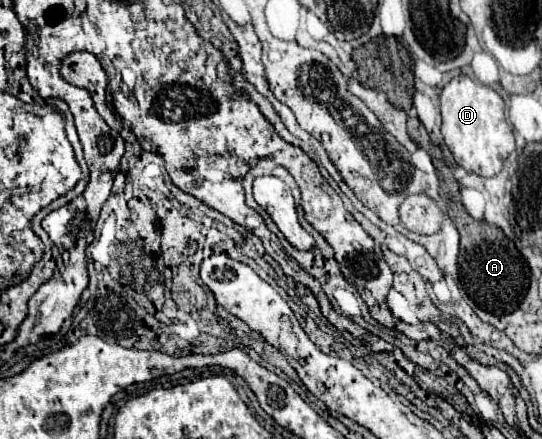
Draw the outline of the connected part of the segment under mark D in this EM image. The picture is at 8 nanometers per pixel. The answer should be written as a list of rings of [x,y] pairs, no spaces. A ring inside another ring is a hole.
[[[466,74],[452,78],[440,92],[442,104],[442,136],[454,160],[478,176],[494,176],[502,170],[504,160],[514,152],[514,134],[504,116],[502,96],[486,84]]]

